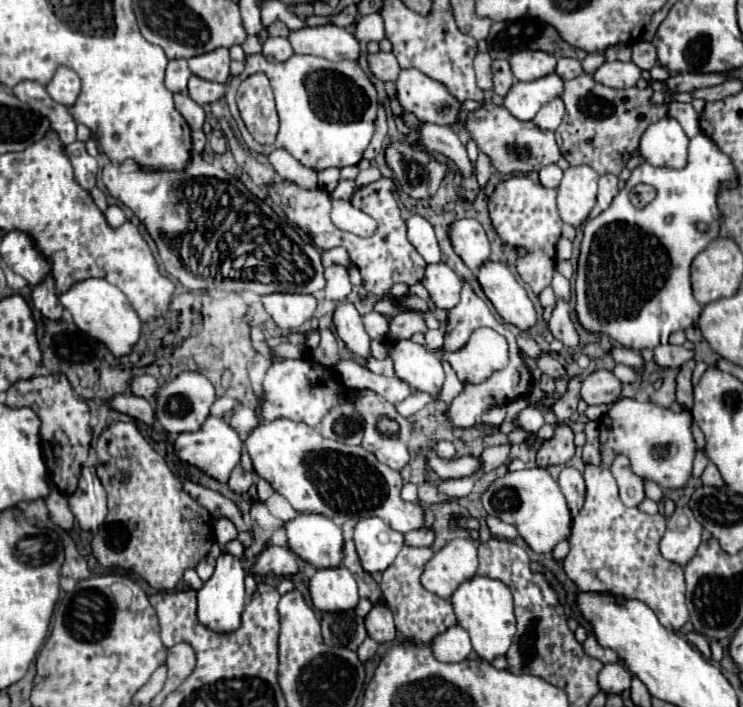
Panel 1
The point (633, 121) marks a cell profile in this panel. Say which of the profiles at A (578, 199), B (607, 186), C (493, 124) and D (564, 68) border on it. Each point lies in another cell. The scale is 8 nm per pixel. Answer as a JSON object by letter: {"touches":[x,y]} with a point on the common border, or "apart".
{"A":{"touches":[587,166]},"B":{"touches":[609,172]},"C":{"touches":[557,143]},"D":{"touches":[572,78]}}

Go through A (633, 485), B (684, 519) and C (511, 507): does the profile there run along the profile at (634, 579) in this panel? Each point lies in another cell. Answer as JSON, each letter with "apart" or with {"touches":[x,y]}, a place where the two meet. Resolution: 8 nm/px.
{"A":{"touches":[618,490]},"B":{"touches":[659,549]},"C":{"touches":[571,528]}}

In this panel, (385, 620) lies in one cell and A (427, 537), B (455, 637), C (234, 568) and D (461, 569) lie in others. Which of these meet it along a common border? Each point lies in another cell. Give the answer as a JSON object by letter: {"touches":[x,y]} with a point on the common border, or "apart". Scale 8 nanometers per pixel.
{"A":"apart","B":"apart","C":"apart","D":"apart"}

